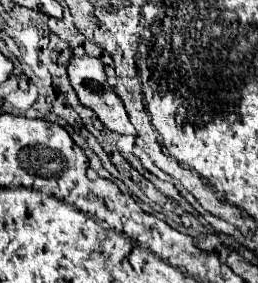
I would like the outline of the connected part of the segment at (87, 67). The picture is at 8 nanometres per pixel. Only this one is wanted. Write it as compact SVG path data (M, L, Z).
M84 55L84 57L74 57L74 59L70 61L70 65L68 65L68 77L70 77L70 83L72 83L74 91L78 93L80 103L82 103L84 107L90 107L90 109L98 115L98 119L100 119L110 131L116 131L116 133L122 133L122 135L124 135L124 133L130 133L130 135L134 135L134 137L138 135L136 129L134 129L132 123L130 123L130 117L128 117L128 111L126 111L124 103L122 103L120 97L116 95L114 87L108 85L106 73L104 73L104 65L102 65L102 61L100 61L98 57L88 57L88 55Z

